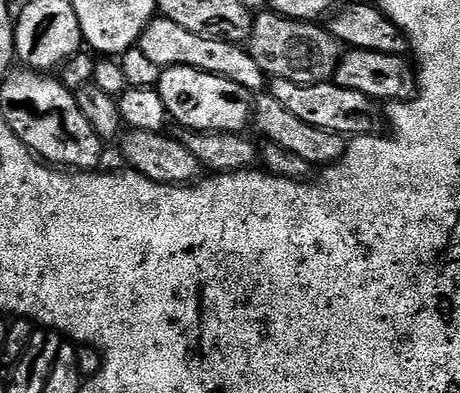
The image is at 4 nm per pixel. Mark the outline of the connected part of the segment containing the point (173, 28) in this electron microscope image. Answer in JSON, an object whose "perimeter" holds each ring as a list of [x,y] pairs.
{"perimeter":[[[163,18],[149,20],[138,39],[142,54],[146,54],[146,58],[150,58],[150,62],[154,62],[157,69],[190,66],[226,78],[245,90],[258,87],[260,80],[262,81],[262,73],[254,58],[241,45],[239,48],[236,44],[227,43],[230,42],[224,38],[216,39],[191,33]]]}

